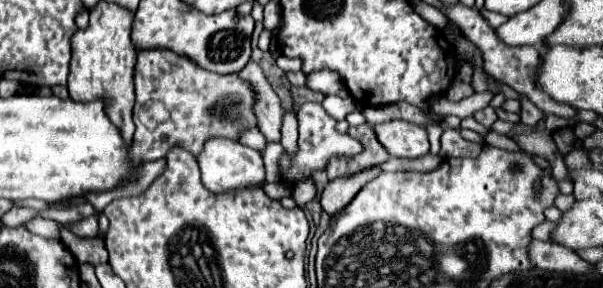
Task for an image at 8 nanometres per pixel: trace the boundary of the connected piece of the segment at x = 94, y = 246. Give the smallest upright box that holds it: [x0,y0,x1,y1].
[60,228,108,266]

